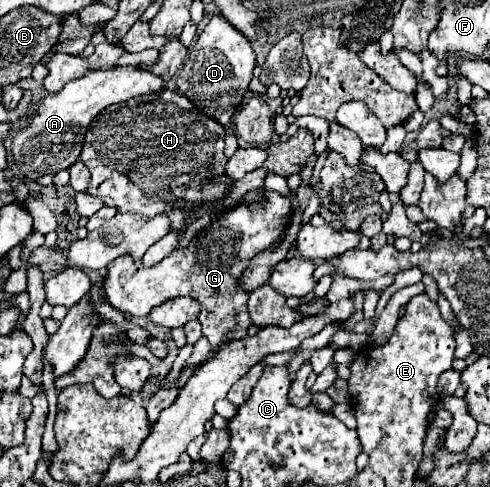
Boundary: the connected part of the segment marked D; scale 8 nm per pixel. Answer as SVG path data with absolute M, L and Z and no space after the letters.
M213 16L199 34L197 42L189 48L185 66L177 78L177 86L183 96L187 96L197 108L201 108L201 112L205 112L205 116L215 118L227 128L249 86L253 66L255 54L249 40L223 16Z

